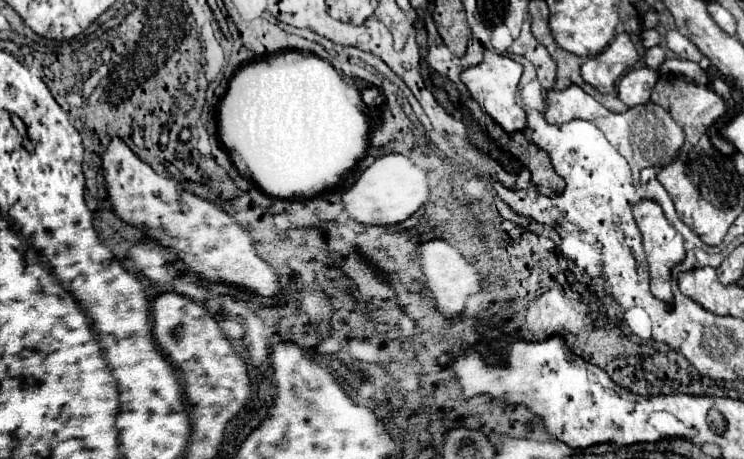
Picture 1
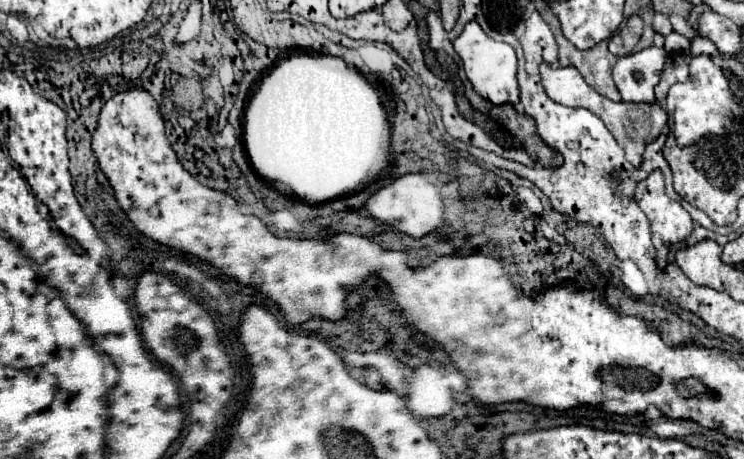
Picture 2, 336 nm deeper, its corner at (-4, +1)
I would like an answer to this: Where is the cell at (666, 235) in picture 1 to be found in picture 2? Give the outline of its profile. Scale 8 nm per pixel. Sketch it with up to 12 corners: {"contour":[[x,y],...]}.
{"contour":[[663,173],[639,181],[635,201],[651,223],[659,267],[693,231],[691,215],[667,197]]}

